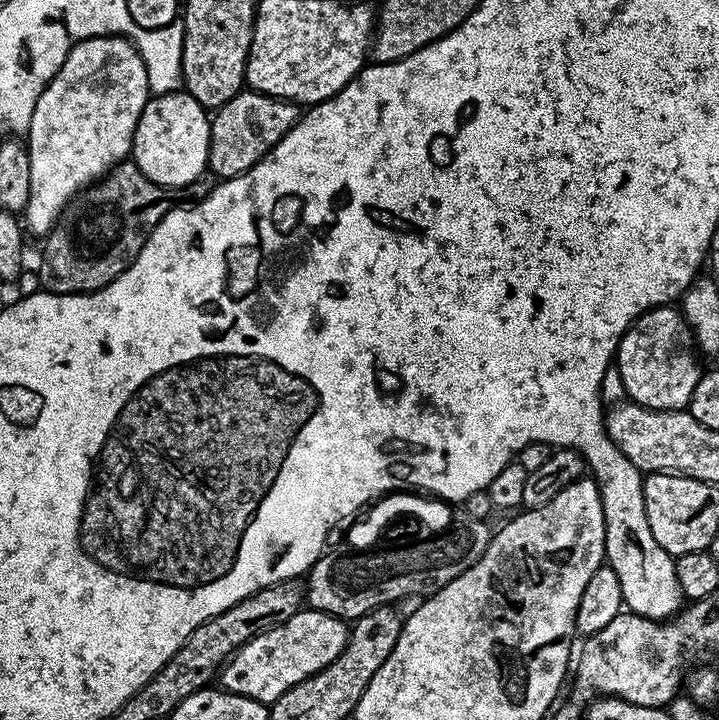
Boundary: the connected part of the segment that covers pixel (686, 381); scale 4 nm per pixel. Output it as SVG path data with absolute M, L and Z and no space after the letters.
M661 306L651 308L649 312L640 315L640 319L629 328L627 334L620 340L614 357L615 367L620 367L620 380L624 383L624 392L633 404L641 404L654 410L674 412L687 409L690 398L694 394L694 386L698 386L702 375L702 367L696 361L697 349L694 347L694 337L688 321L684 319L681 309L676 306Z

